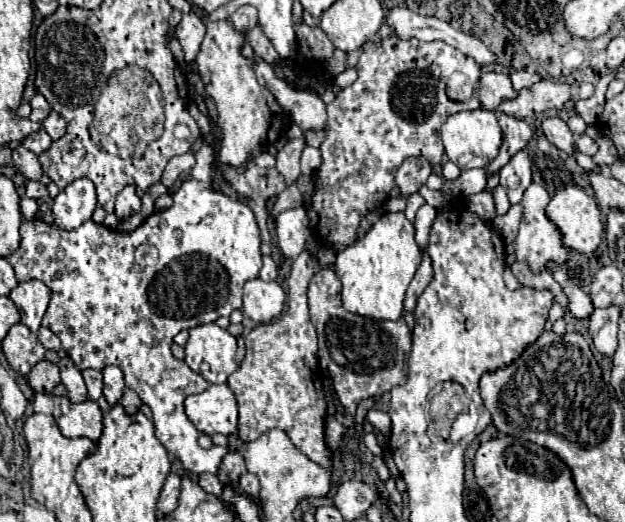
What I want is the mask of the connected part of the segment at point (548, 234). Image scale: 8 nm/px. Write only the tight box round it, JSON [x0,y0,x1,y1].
[513,183,583,287]

